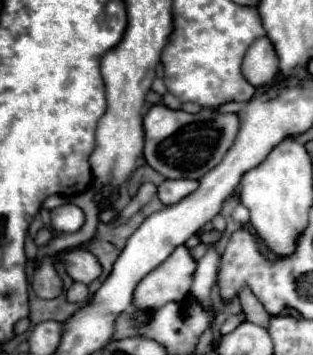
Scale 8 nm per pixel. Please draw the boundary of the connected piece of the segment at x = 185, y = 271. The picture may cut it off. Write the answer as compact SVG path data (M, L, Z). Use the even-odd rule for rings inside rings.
M184 245L176 247L172 255L150 271L134 289L134 307L138 311L156 311L166 303L174 301L178 305L188 297L196 263Z

